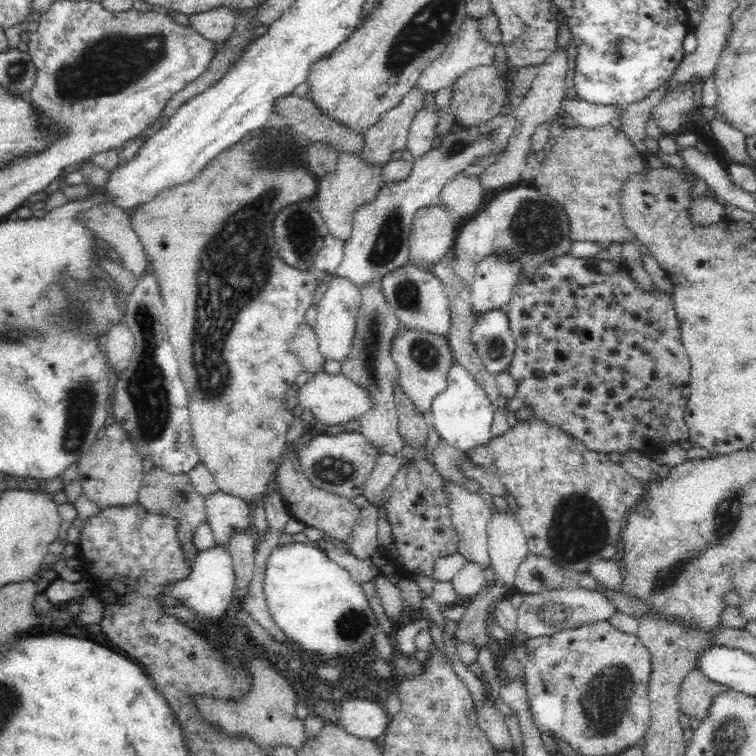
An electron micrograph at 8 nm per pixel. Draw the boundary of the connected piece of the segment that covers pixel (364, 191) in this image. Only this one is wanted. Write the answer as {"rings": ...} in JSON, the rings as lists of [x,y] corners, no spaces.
{"rings":[[[340,153],[337,155],[336,168],[324,174],[318,180],[316,200],[320,206],[319,213],[326,221],[329,233],[338,241],[345,242],[350,238],[353,226],[354,210],[364,202],[371,202],[376,198],[383,184],[383,168],[385,164],[370,164],[361,159],[361,153]]]}

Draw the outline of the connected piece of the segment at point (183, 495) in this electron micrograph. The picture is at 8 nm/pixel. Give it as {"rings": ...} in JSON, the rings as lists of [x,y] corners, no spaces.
{"rings":[[[159,466],[151,468],[143,474],[143,483],[137,502],[154,514],[167,514],[175,518],[178,525],[182,525],[178,526],[179,538],[183,540],[185,558],[193,563],[198,550],[192,543],[192,534],[194,534],[194,530],[198,528],[201,522],[204,522],[207,518],[205,497],[198,494],[198,491],[194,489],[187,473],[170,474]]]}

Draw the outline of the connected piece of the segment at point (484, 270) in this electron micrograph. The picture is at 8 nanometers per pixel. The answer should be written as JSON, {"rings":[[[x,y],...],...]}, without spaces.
{"rings":[[[491,255],[478,262],[470,292],[473,312],[480,315],[509,304],[520,274],[522,266],[514,257]]]}

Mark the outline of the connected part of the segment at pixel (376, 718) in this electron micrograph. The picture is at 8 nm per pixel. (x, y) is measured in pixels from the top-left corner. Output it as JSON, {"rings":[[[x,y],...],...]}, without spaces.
{"rings":[[[343,699],[339,707],[341,727],[356,738],[376,742],[390,726],[390,715],[376,702]]]}

